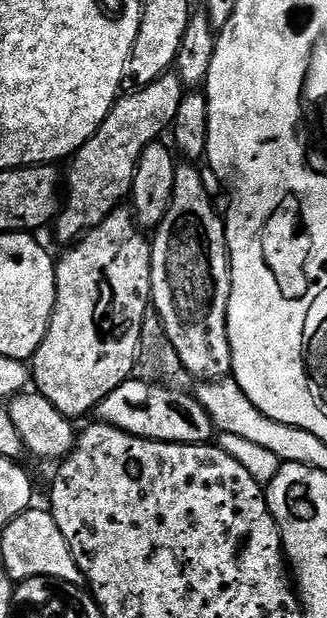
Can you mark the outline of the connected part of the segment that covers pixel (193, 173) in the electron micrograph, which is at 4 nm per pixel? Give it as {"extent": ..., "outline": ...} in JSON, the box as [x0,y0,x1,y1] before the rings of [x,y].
{"extent":[151,162,233,381],"outline":[[[185,162],[175,174],[175,190],[163,222],[152,237],[153,269],[151,270],[151,308],[163,322],[171,346],[179,353],[179,362],[189,371],[194,381],[223,380],[232,373],[233,359],[227,334],[227,306],[231,298],[231,270],[229,247],[225,237],[225,221],[211,211],[211,196],[203,190],[201,168]]]}

